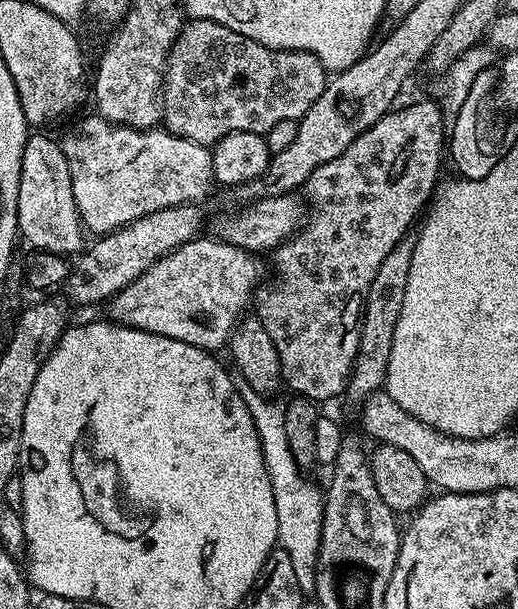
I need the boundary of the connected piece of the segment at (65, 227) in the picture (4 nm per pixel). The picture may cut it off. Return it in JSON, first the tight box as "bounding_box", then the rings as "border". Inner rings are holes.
{"bounding_box":[18,133,85,256],"border":[[[32,133],[25,144],[21,183],[18,184],[18,226],[22,239],[26,239],[32,249],[75,256],[85,246],[68,161],[62,145],[43,134]]]}

